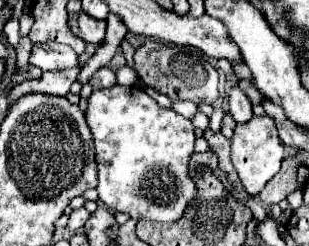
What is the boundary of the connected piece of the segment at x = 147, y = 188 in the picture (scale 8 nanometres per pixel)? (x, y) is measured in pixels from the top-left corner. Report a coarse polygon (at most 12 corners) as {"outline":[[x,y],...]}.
{"outline":[[144,89],[92,91],[98,197],[170,223],[194,125]]}

